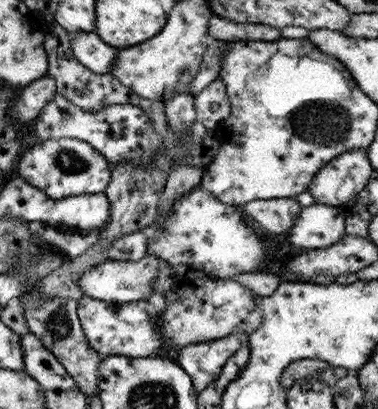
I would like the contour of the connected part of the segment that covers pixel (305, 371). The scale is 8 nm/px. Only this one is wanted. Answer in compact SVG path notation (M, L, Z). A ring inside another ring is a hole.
M302 358L301 360L291 361L282 369L282 378L279 383L285 391L291 388L294 383L300 384L307 382L308 379L316 379L320 383L324 383L327 388L331 388L338 379L346 376L346 369L340 367L332 367L318 359Z

